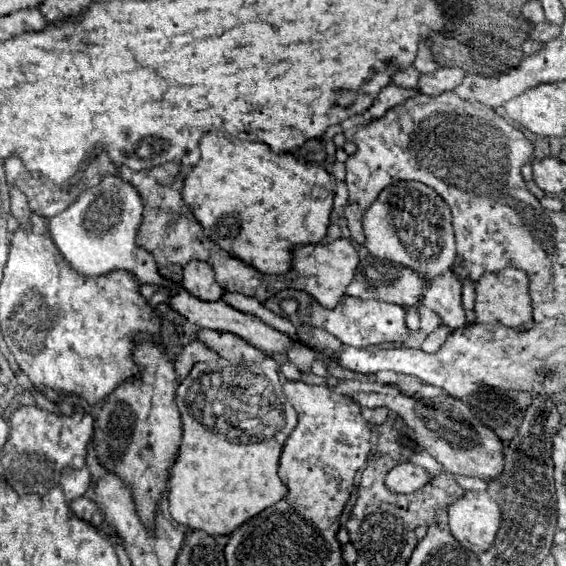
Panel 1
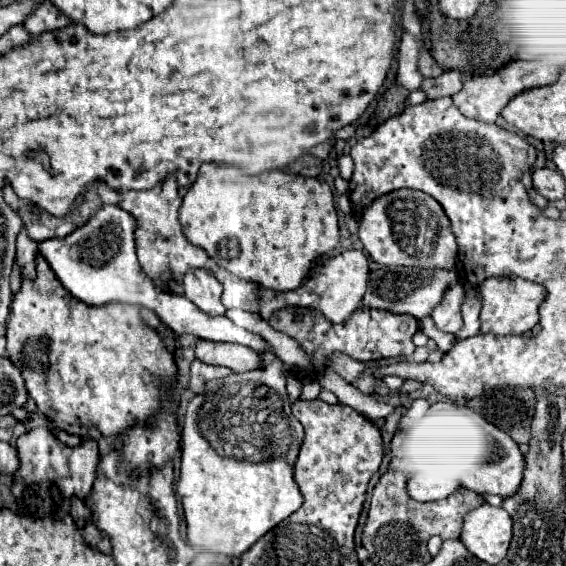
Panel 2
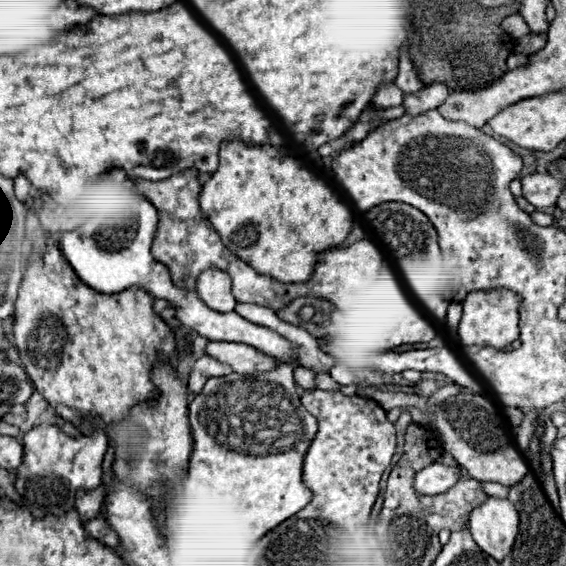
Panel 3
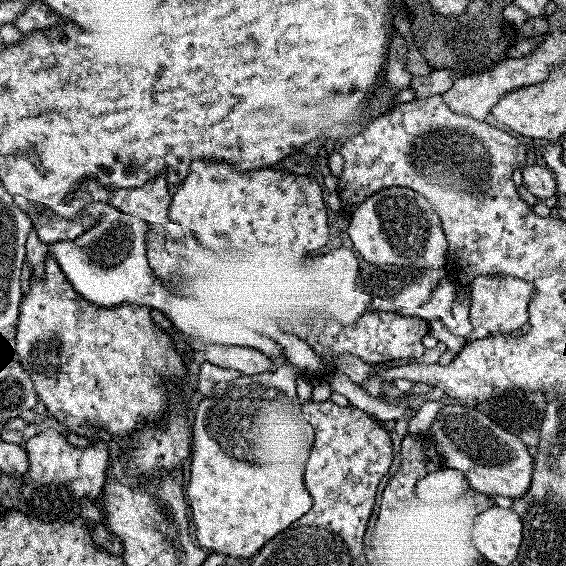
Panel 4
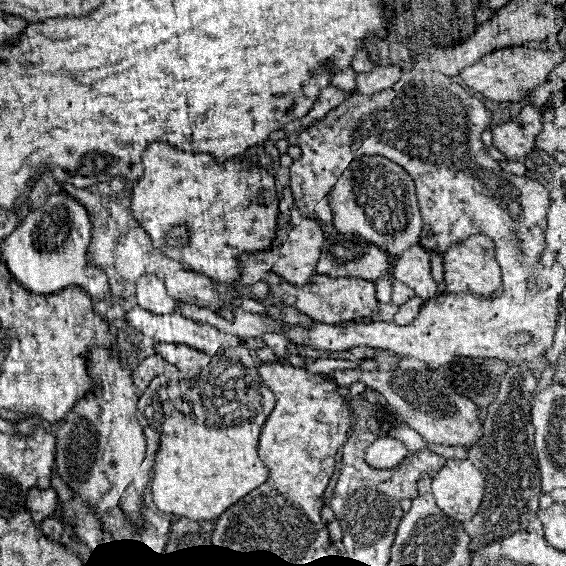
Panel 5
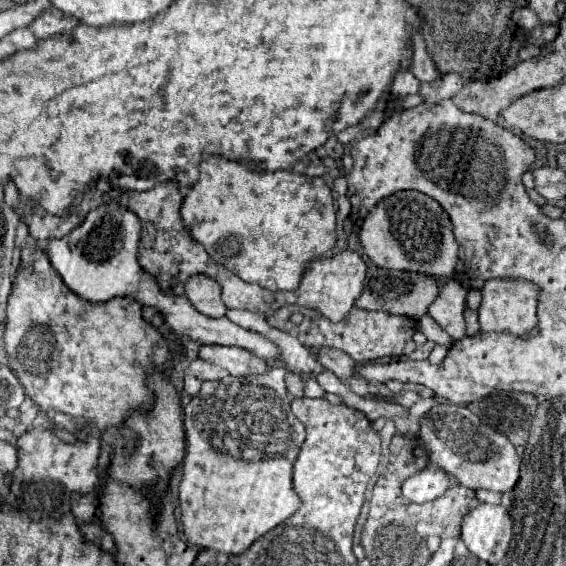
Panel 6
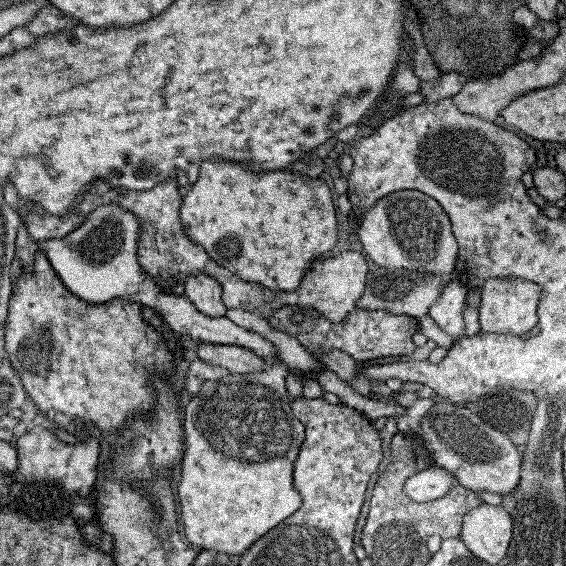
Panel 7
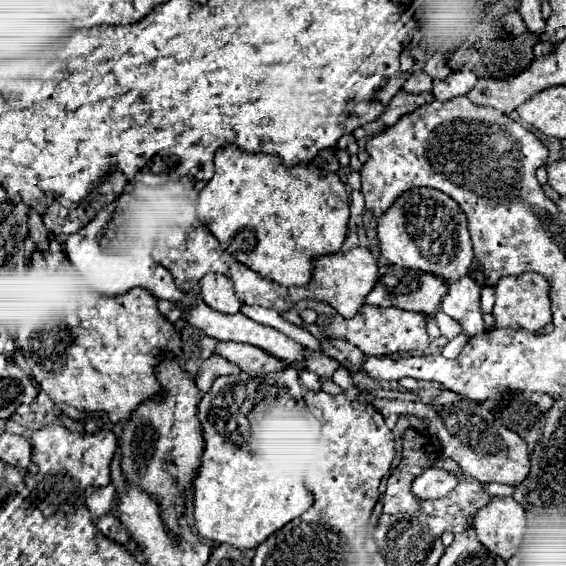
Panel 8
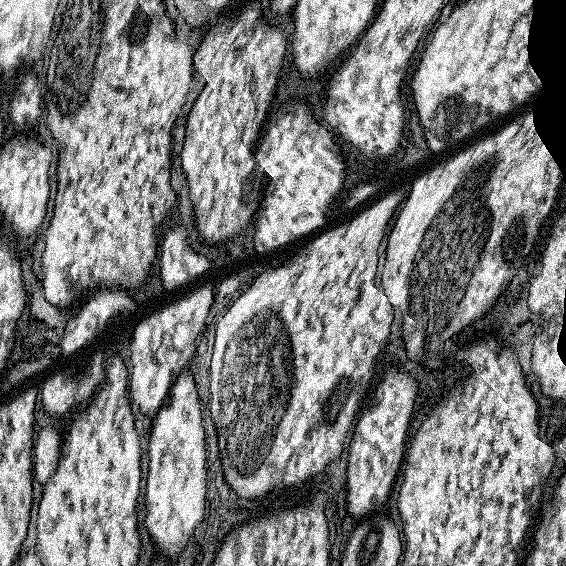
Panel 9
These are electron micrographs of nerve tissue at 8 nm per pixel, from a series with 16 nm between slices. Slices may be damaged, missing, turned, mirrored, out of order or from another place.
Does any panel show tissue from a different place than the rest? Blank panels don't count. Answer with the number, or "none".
9

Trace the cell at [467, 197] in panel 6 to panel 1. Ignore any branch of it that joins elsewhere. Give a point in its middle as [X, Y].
[473, 157]

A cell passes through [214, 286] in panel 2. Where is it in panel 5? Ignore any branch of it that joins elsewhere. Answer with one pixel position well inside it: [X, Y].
[152, 297]

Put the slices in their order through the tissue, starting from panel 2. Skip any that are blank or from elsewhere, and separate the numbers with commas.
2, 4, 7, 6, 3, 8, 1, 5

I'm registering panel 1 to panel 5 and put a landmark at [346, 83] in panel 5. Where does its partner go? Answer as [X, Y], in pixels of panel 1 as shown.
[407, 83]

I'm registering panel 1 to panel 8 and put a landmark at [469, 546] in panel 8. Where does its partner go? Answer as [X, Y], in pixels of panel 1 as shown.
[442, 541]

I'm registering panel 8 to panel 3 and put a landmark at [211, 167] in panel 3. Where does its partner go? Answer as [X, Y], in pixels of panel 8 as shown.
[206, 174]

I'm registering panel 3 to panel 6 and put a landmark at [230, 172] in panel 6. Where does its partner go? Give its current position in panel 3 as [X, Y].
[250, 159]

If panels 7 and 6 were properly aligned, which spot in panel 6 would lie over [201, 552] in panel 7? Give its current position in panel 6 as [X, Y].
[201, 552]

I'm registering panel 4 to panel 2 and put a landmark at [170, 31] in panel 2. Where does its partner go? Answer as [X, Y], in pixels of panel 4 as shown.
[160, 29]

